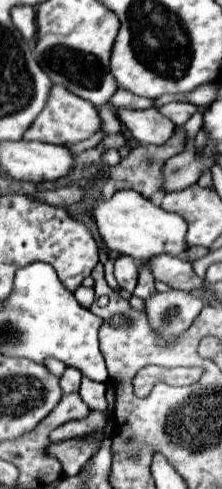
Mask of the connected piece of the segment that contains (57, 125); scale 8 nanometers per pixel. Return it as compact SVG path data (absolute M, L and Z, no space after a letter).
M55 85L49 91L47 105L31 123L31 127L25 131L25 141L63 145L71 153L83 153L85 149L93 149L101 139L103 139L103 131L101 131L101 119L97 107L93 103L87 103L85 99L79 99L77 95L71 95L71 91L67 91L65 87L55 87Z

